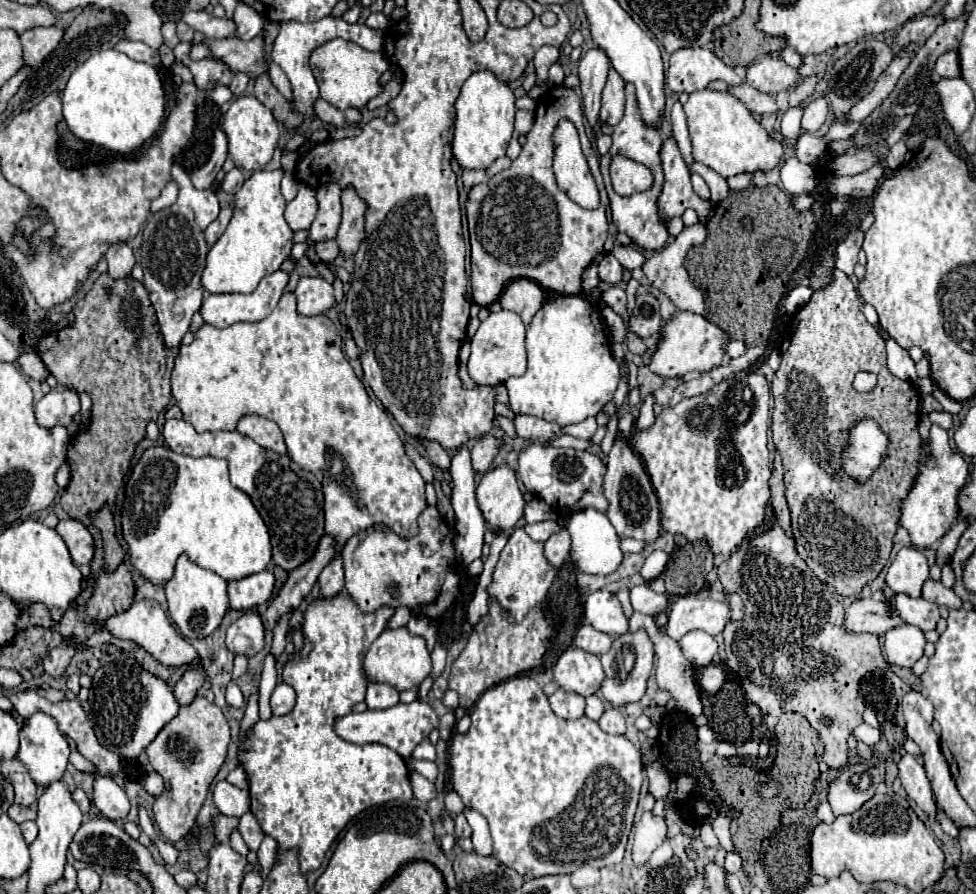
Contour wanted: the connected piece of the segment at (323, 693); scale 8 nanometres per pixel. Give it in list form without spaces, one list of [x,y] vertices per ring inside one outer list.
[[[340,592],[332,598],[320,596],[310,602],[300,622],[304,646],[296,650],[282,668],[282,680],[298,694],[296,706],[288,716],[272,716],[266,722],[258,720],[250,738],[240,746],[246,748],[246,752],[238,750],[240,766],[246,770],[250,782],[252,814],[258,818],[264,834],[278,842],[278,848],[298,848],[300,870],[304,874],[320,868],[332,842],[356,814],[376,804],[412,798],[410,772],[400,754],[382,744],[358,746],[344,742],[334,730],[336,718],[350,714],[356,704],[364,702],[368,684],[364,674],[364,654],[382,634],[394,612],[394,606],[382,606],[372,614],[364,614],[346,592]]]

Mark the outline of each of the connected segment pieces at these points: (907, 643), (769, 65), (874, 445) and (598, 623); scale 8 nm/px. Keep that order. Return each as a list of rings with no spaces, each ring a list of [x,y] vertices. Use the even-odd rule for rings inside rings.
[[[904,624],[892,628],[884,636],[884,652],[890,664],[900,668],[912,668],[914,662],[924,654],[924,634],[920,628]]]
[[[770,54],[760,56],[746,66],[746,82],[766,94],[778,94],[780,90],[790,88],[796,80],[798,70],[786,66],[782,60],[772,58]]]
[[[862,418],[848,430],[846,446],[842,448],[842,468],[856,482],[864,484],[880,468],[890,440],[874,418]]]
[[[598,590],[588,598],[584,604],[584,620],[610,636],[628,632],[628,618],[622,612],[620,600],[608,590]]]

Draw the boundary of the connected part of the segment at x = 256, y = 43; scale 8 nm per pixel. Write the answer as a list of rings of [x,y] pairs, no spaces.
[[[236,36],[224,40],[208,42],[210,56],[224,62],[232,72],[244,72],[250,78],[256,78],[264,72],[260,60],[264,60],[264,40],[256,36],[252,40],[240,40]]]

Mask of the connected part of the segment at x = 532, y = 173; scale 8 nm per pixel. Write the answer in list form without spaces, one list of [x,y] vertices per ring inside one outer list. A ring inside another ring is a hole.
[[[566,86],[548,88],[538,100],[534,126],[526,134],[526,144],[520,156],[508,170],[492,176],[488,182],[476,184],[468,192],[466,216],[470,226],[472,246],[472,298],[478,306],[490,306],[498,300],[506,282],[514,278],[528,278],[554,294],[580,294],[580,276],[586,266],[602,252],[608,238],[606,220],[606,190],[598,170],[598,156],[584,130],[582,100],[576,90]],[[568,118],[580,132],[584,156],[590,164],[594,180],[600,190],[600,208],[588,212],[572,202],[558,186],[552,174],[552,134],[560,120]]]

